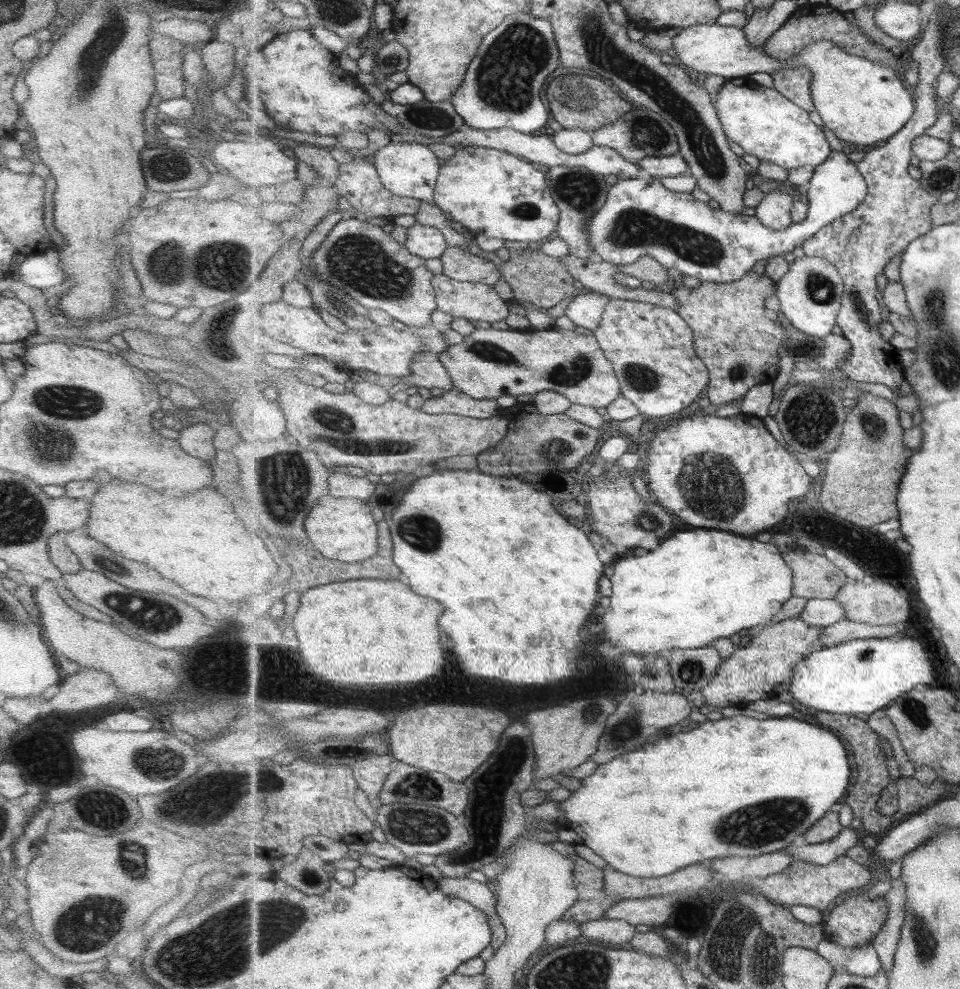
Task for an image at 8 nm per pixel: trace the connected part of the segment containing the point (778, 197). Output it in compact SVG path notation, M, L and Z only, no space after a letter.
M775 190L766 195L765 200L755 209L755 215L767 228L783 230L794 223L792 219L794 202L786 193Z

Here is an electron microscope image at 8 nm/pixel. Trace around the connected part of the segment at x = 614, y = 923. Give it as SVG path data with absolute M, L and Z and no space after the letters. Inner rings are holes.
M599 919L582 923L580 932L588 942L617 948L619 944L631 943L637 928L621 919Z

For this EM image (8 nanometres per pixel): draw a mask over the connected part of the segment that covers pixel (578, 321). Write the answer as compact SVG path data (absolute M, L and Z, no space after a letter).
M595 291L575 295L571 303L567 306L565 314L577 326L582 326L591 332L595 332L603 320L604 312L611 299L609 295Z

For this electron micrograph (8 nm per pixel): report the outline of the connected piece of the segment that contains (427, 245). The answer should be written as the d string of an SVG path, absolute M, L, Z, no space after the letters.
M416 223L408 230L406 247L421 258L441 258L448 249L445 235L434 226Z

